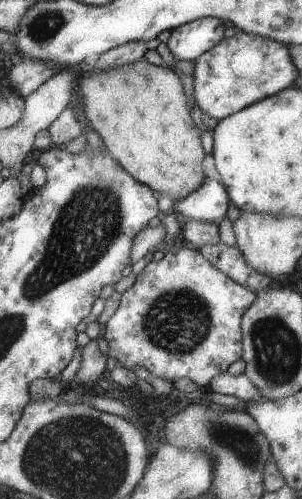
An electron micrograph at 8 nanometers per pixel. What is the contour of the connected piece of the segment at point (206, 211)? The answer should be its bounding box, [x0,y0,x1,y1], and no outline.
[171,176,232,225]

